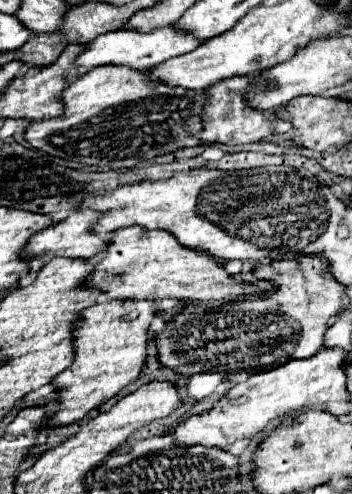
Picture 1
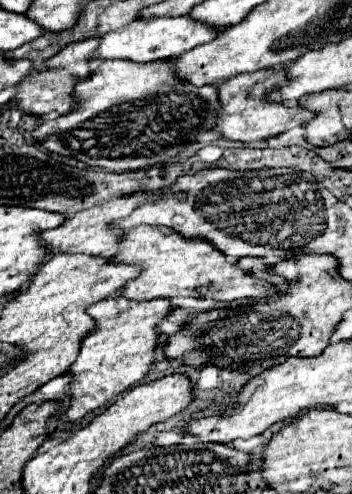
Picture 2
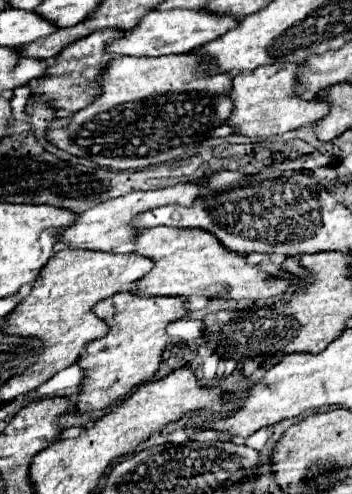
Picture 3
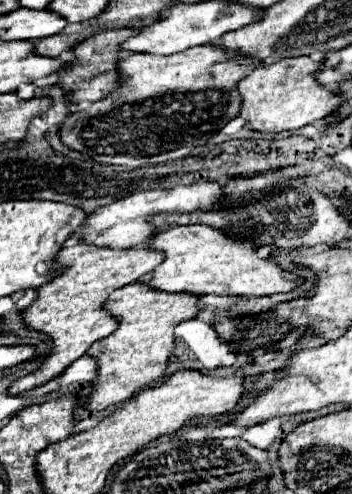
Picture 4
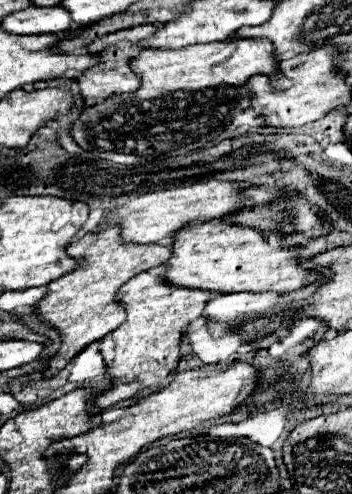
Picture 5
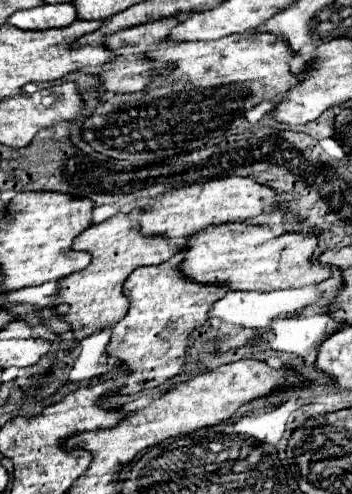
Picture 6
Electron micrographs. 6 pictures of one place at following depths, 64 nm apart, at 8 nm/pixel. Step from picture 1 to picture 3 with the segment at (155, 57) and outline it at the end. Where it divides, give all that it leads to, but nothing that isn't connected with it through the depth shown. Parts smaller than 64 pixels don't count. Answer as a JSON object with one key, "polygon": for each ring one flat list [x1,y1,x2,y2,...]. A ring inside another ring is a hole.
{"polygon":[[152,10,144,14,138,24,124,32,118,38,112,38,106,42,104,50,108,54,118,54,118,56,166,56,166,54,184,54,192,52,194,48,200,48,202,44,208,44,220,34,226,34,232,30,240,20,232,20,232,16,208,16,204,10]]}

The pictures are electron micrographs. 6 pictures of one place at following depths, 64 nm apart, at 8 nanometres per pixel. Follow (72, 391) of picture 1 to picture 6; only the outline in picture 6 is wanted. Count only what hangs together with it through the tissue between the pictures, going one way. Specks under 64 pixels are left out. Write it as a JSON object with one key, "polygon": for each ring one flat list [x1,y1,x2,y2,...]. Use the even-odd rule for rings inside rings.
{"polygon":[[144,266,136,268,124,282,124,296,130,300,130,310,112,328,106,356,116,358,130,374,150,372,160,366,168,366,174,360,186,356,188,336,208,320,210,306,224,298,228,288,204,288,200,284,188,284,176,276,176,268]]}

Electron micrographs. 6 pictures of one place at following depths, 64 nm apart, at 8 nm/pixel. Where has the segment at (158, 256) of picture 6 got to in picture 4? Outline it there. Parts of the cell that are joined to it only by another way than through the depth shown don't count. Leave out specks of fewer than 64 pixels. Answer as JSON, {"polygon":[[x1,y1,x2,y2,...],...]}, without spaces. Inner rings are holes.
{"polygon":[[74,244,70,248,62,248,56,254,58,268,64,268,48,282,36,288,34,302,22,310,24,324,30,330,42,332,52,340,52,350,48,360,32,374,18,378,10,384,8,394,16,396,36,386,46,384,48,380,56,378,64,368,68,368,74,360,78,360,96,340,106,338,110,332,116,330,116,320,104,312,106,298,126,286,142,278,144,274,152,272,156,264,160,264,160,252,144,250,110,250,110,248,92,248,88,244]]}

